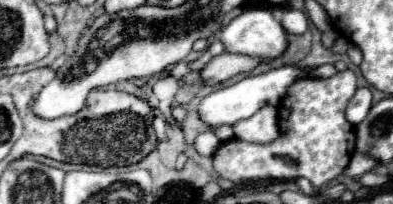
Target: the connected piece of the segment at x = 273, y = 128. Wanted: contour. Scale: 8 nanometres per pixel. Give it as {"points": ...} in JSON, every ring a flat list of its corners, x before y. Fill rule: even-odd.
{"points":[[267,104,263,106,257,114,245,118,245,120,239,120,233,130,235,130,235,136,239,140,245,140,245,142,255,142,255,144,269,144,277,138,277,108]]}

